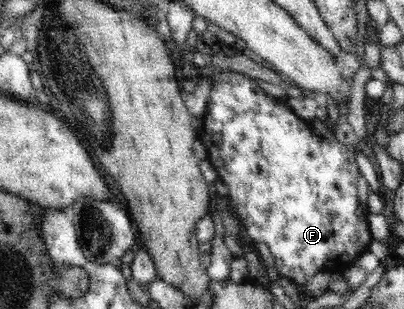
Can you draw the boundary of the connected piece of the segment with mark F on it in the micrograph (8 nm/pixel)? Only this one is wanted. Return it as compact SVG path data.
M223 70L221 73L214 72L212 85L213 89L211 89L209 105L207 105L206 114L202 118L203 125L199 133L199 140L203 145L203 152L206 154L207 160L211 161L213 168L219 173L219 179L223 179L223 183L229 185L222 196L228 198L233 204L233 212L240 219L246 238L252 243L265 243L269 247L271 255L273 255L275 261L274 269L276 269L279 279L288 279L301 291L305 287L305 283L311 280L311 277L319 271L329 271L331 274L343 272L359 258L363 251L369 250L373 240L369 230L367 214L362 212L361 203L357 196L356 180L360 175L360 170L354 161L354 154L339 141L325 141L315 134L310 127L309 121L303 120L301 116L296 115L284 100L268 95L259 87L259 83L255 78L234 71Z

